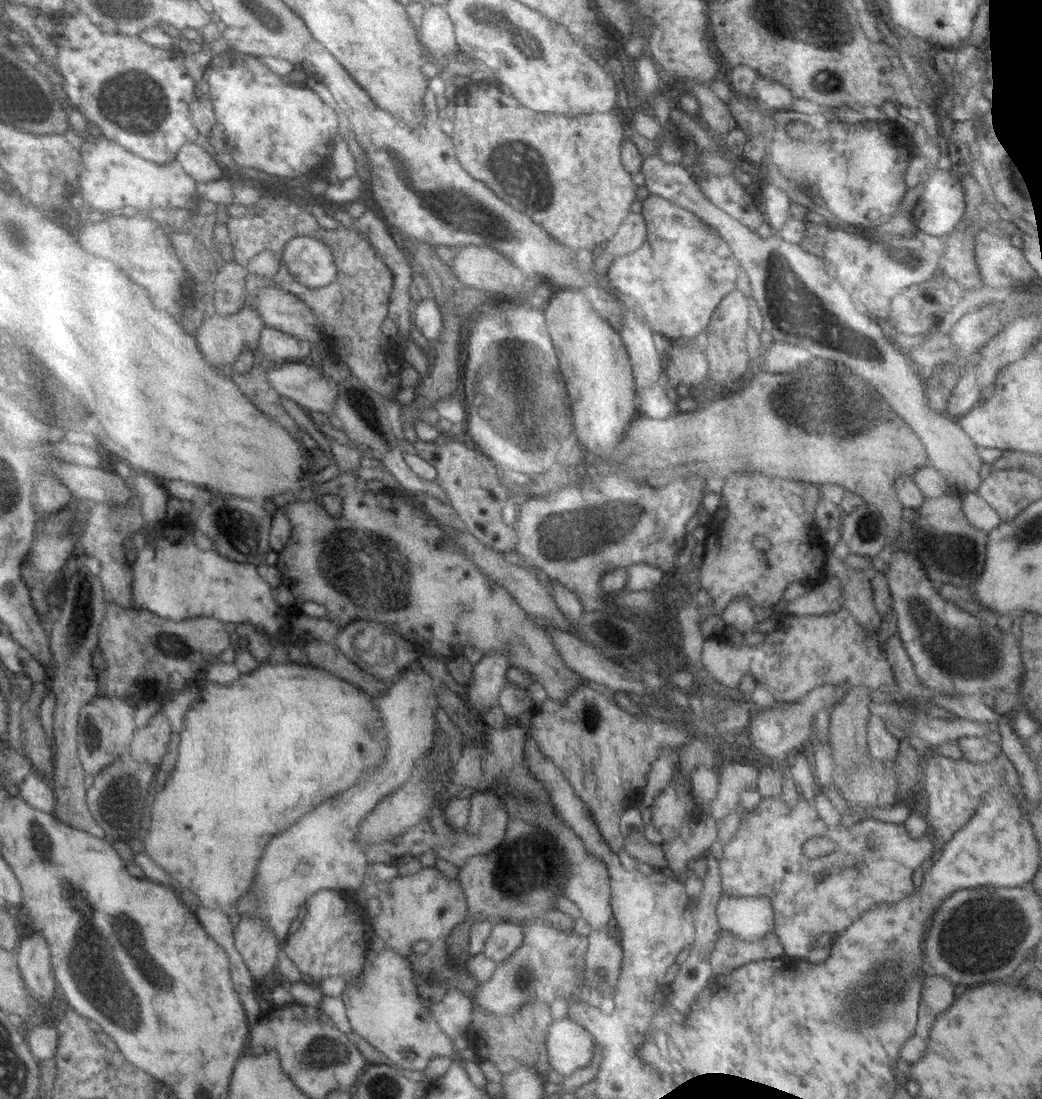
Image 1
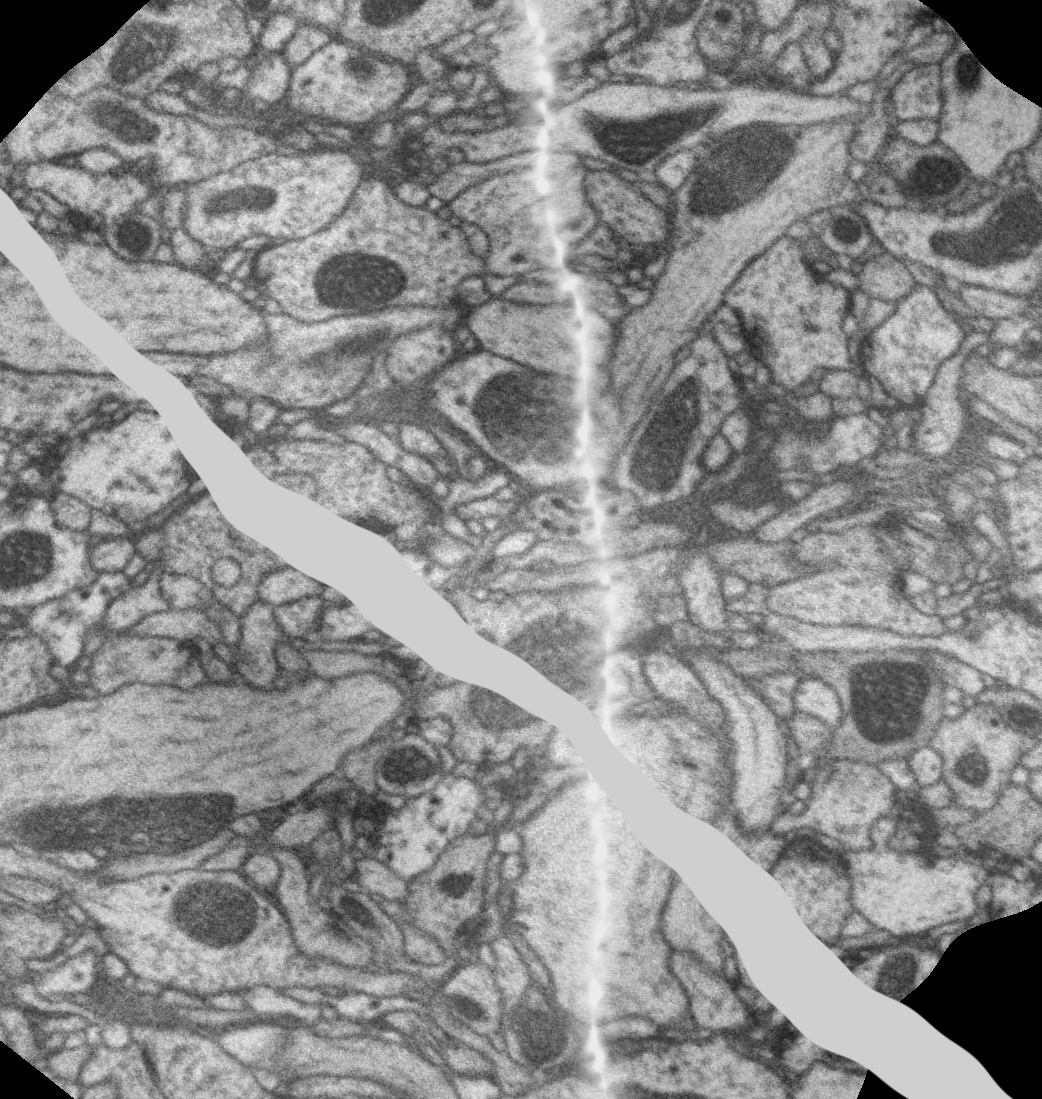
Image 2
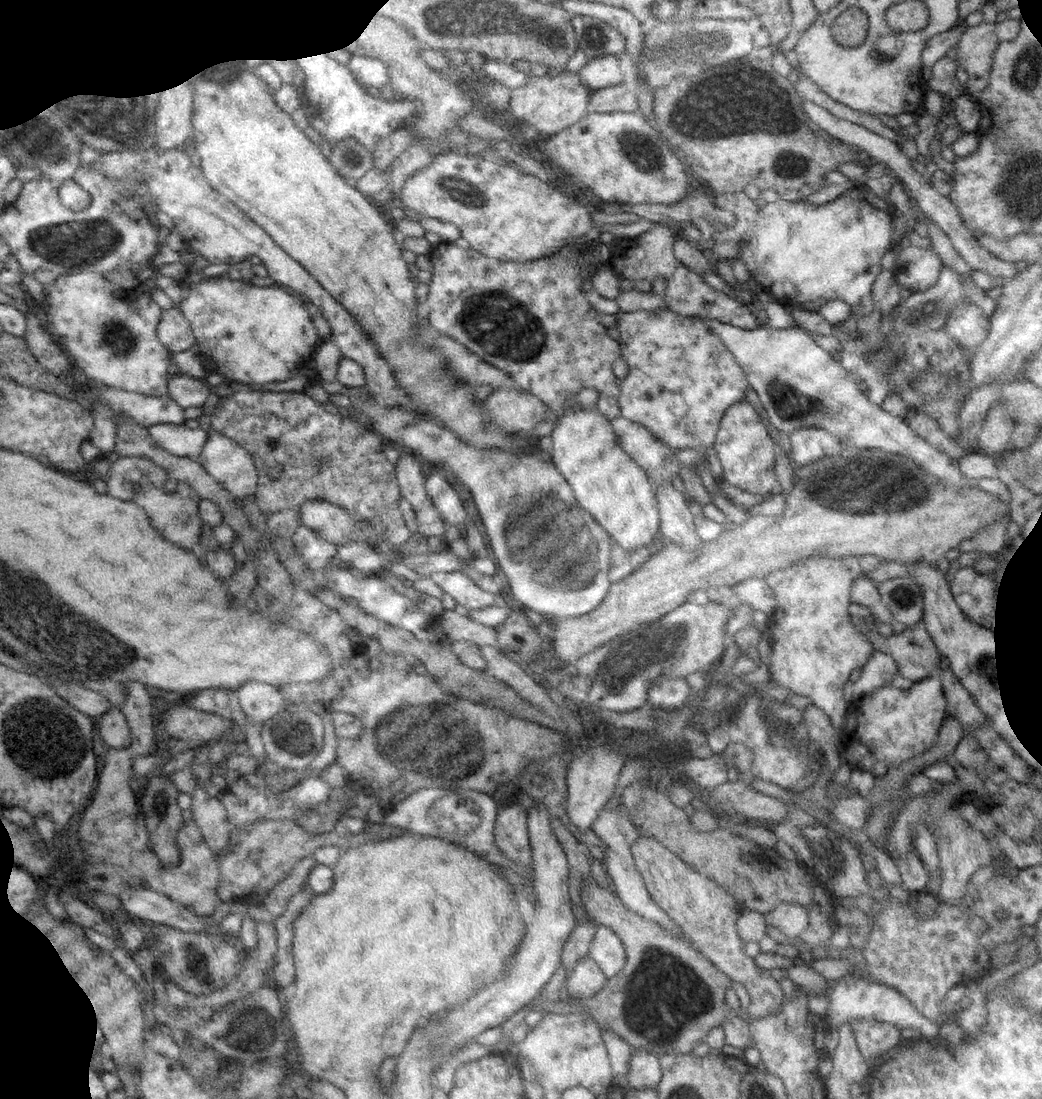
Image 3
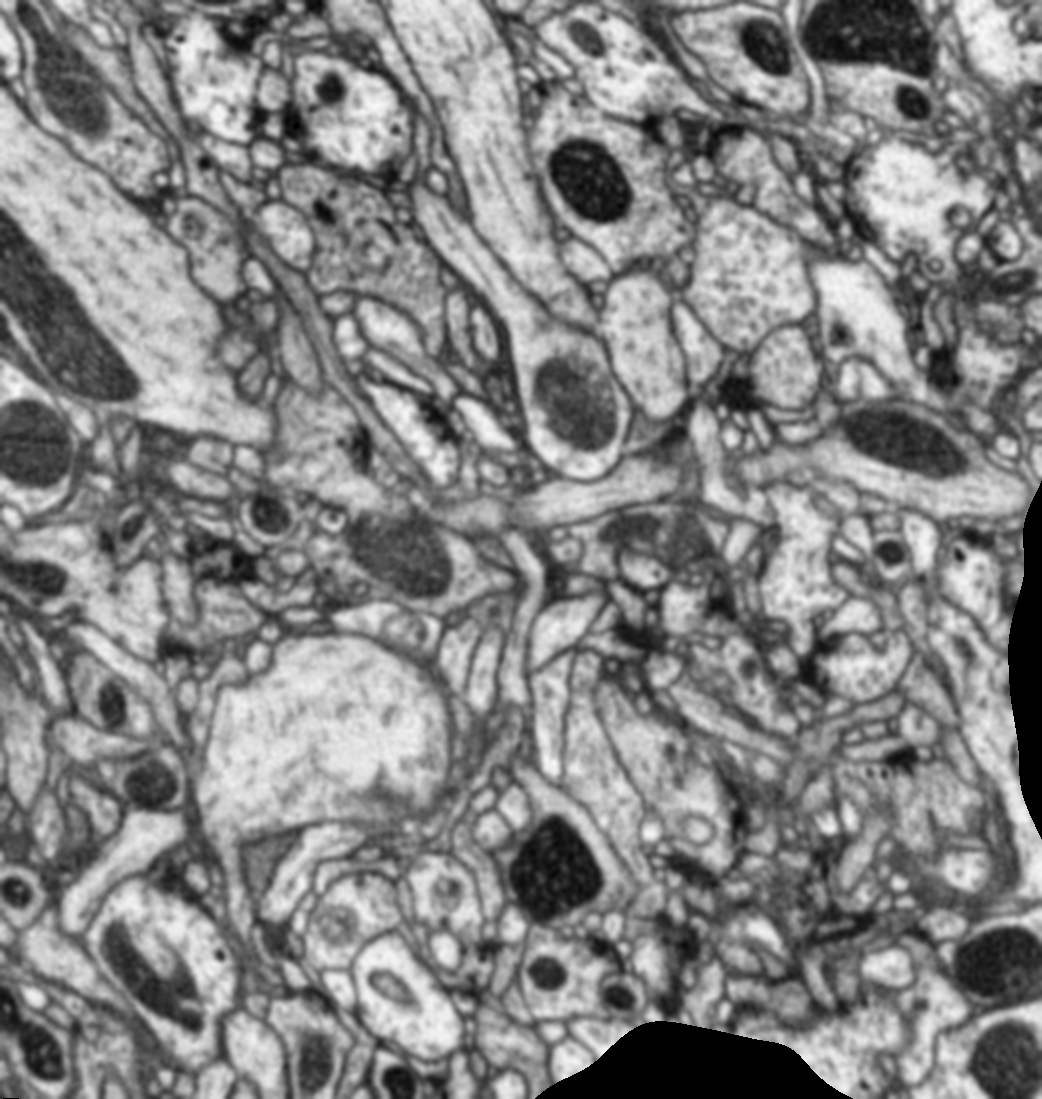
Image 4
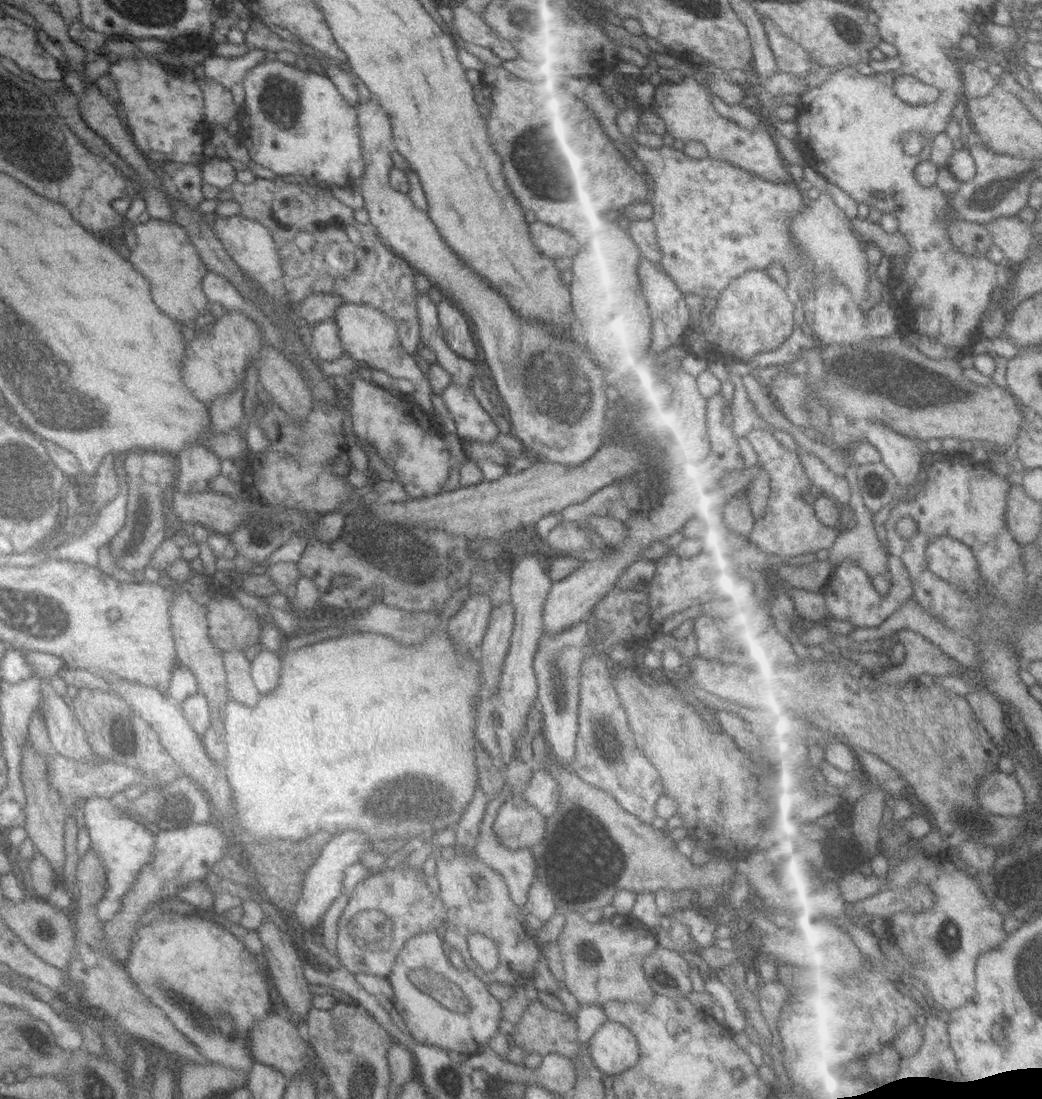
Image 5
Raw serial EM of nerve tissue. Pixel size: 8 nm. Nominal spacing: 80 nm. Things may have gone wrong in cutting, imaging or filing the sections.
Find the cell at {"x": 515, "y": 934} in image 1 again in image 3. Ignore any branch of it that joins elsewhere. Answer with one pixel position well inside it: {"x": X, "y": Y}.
{"x": 645, "y": 1071}

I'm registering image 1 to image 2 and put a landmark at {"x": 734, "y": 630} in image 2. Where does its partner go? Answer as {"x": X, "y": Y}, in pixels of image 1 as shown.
{"x": 493, "y": 705}

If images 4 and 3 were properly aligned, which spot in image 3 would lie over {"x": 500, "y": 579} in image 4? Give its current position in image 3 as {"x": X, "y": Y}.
{"x": 529, "y": 736}

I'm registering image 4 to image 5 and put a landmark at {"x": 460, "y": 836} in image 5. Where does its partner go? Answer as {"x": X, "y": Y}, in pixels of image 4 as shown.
{"x": 435, "y": 841}

